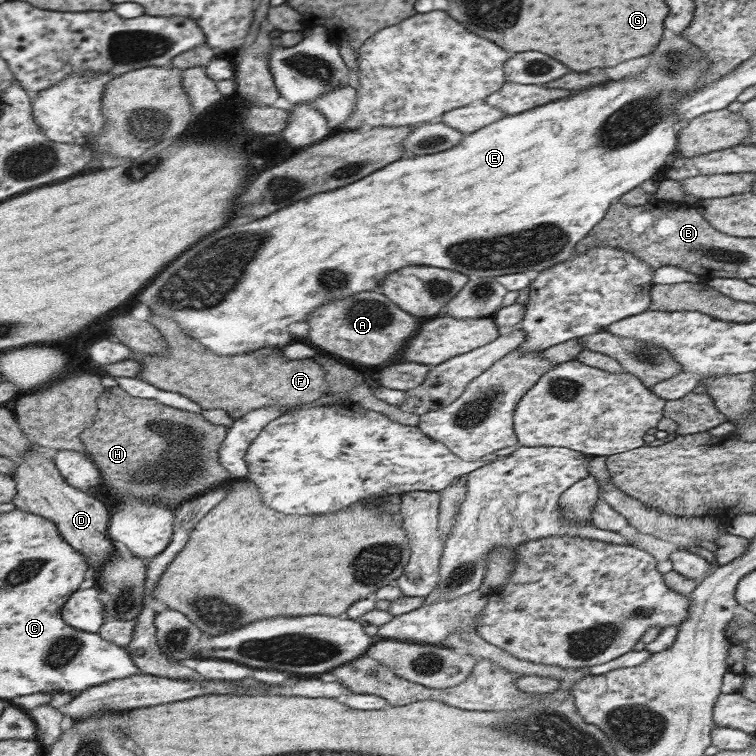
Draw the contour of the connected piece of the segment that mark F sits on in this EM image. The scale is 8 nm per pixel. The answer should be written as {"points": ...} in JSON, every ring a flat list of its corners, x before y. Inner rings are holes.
{"points":[[151,316,151,322,161,328,159,332,166,339,171,350,161,356,146,355,145,353,134,351,131,358,142,364,138,377,163,390,174,393,179,392,179,394,199,402,204,410,223,409,229,412,234,420,237,420,257,408,295,406,313,402,313,400,317,400,317,398,327,394,328,384,324,376,324,370,313,358,289,360,277,348,263,348,263,350,259,348,259,352,247,352,247,356,223,356,223,358,217,358,215,352,205,350,205,346,199,346,197,340,187,336,175,320,169,320,165,316]]}

